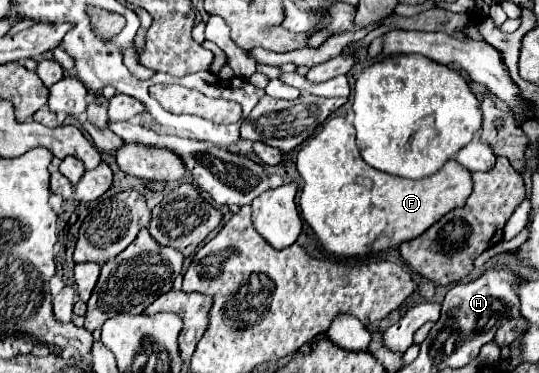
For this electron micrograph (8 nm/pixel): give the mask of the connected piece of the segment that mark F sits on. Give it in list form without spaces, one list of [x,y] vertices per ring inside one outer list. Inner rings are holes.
[[[331,118],[325,122],[323,130],[315,134],[297,154],[297,170],[303,178],[301,190],[301,216],[311,226],[315,236],[319,238],[321,246],[335,256],[363,256],[367,252],[381,252],[391,246],[399,246],[411,238],[417,238],[425,232],[433,222],[443,218],[449,210],[461,208],[465,198],[469,198],[473,190],[471,174],[463,170],[457,160],[449,160],[435,176],[427,176],[425,180],[407,180],[407,178],[393,178],[391,174],[373,170],[363,158],[355,144],[355,128],[345,118]],[[357,178],[369,178],[371,188],[357,182]]]

